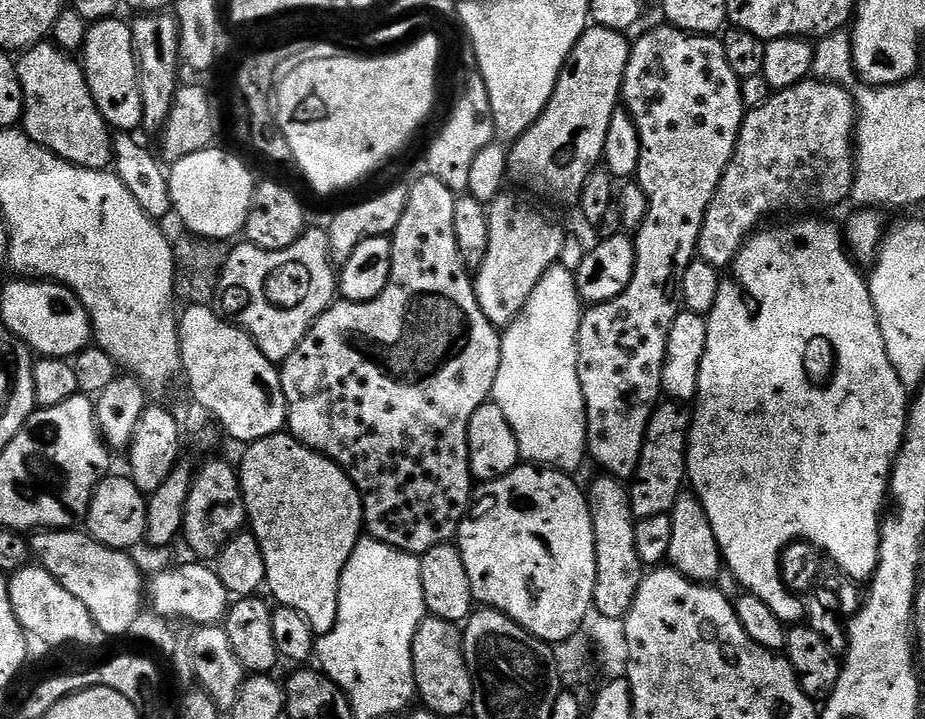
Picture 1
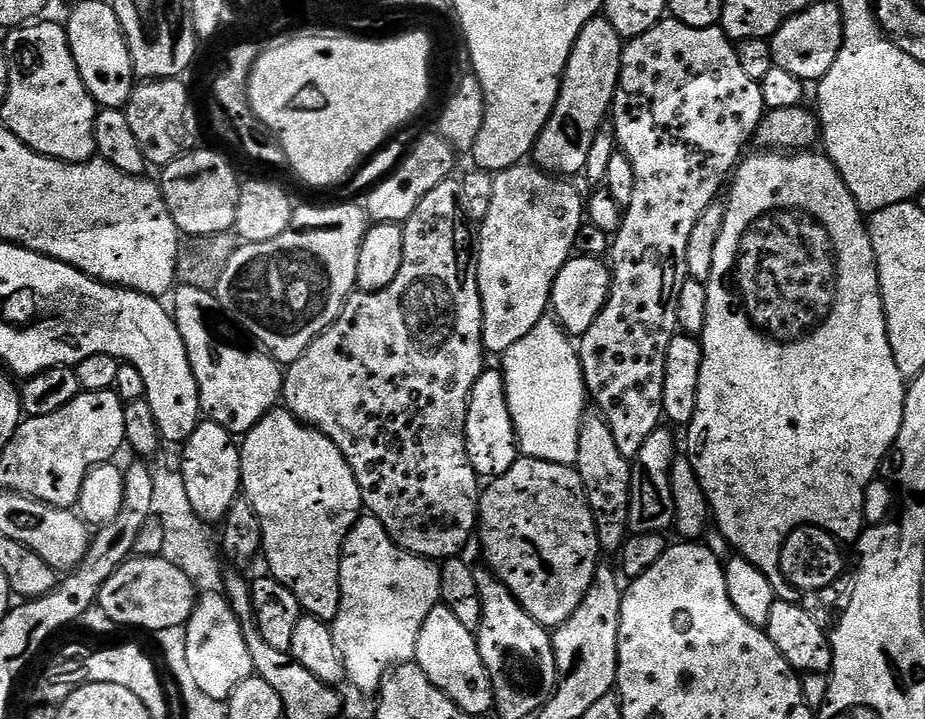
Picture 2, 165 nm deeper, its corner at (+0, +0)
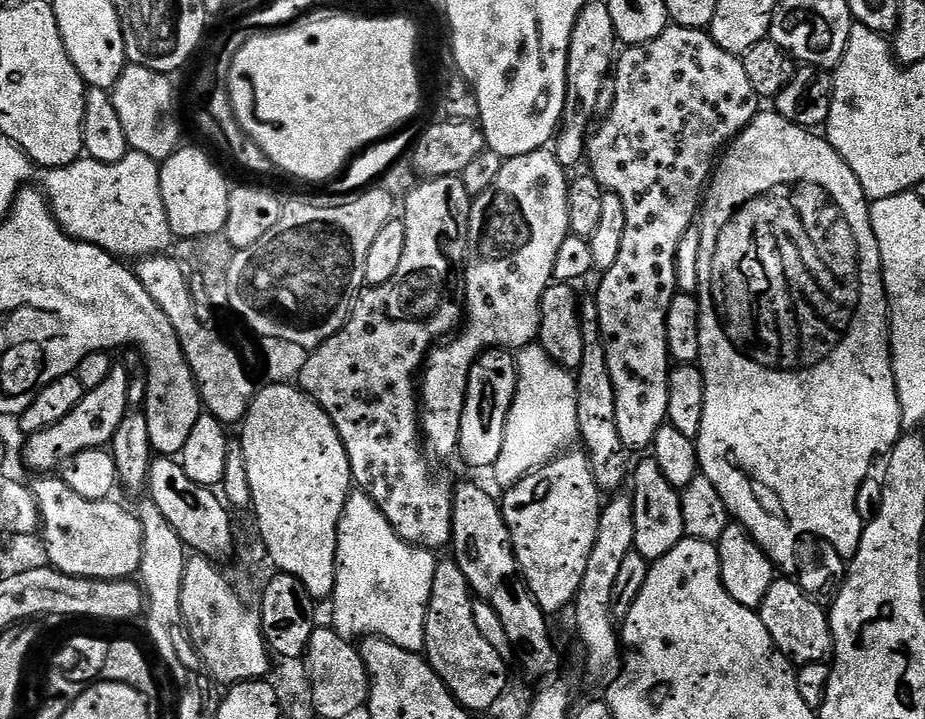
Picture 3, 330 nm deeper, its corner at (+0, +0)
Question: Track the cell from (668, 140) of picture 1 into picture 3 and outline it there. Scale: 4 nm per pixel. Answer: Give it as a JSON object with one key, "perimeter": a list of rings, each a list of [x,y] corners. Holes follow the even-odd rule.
{"perimeter":[[[665,28],[658,38],[648,44],[633,44],[625,47],[619,53],[614,64],[614,79],[616,93],[614,106],[608,115],[599,121],[600,129],[593,131],[588,137],[586,145],[586,164],[589,164],[590,174],[596,179],[605,192],[618,194],[622,200],[622,210],[626,212],[626,230],[622,230],[622,250],[618,250],[618,262],[610,266],[608,272],[599,277],[600,289],[594,293],[600,319],[600,334],[604,341],[606,352],[606,366],[610,366],[610,382],[614,384],[614,422],[618,422],[618,438],[622,438],[622,446],[629,453],[647,453],[652,447],[654,438],[660,427],[668,419],[668,374],[670,371],[670,357],[666,342],[666,314],[670,310],[670,302],[678,294],[676,286],[676,255],[678,242],[682,242],[682,234],[687,228],[693,227],[698,216],[698,209],[702,204],[702,197],[706,192],[706,185],[714,171],[714,165],[721,155],[722,149],[736,139],[737,134],[748,126],[761,111],[762,100],[757,96],[754,86],[750,86],[750,78],[746,78],[743,59],[737,53],[727,52],[712,41],[707,31],[699,28]]]}

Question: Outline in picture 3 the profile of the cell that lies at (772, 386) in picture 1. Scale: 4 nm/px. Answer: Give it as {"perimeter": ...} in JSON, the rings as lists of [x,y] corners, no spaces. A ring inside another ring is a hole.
{"perimeter":[[[761,110],[757,112],[748,126],[737,134],[736,139],[723,149],[718,163],[710,177],[710,183],[706,188],[706,195],[702,200],[702,207],[698,212],[698,227],[702,234],[702,246],[698,249],[698,299],[700,302],[700,359],[698,367],[704,373],[704,385],[706,386],[706,402],[702,410],[702,426],[696,435],[696,457],[700,463],[699,471],[704,477],[714,484],[714,488],[722,498],[729,513],[734,517],[735,523],[741,524],[746,531],[758,542],[758,546],[769,558],[777,569],[784,574],[792,574],[796,568],[796,543],[803,536],[821,536],[823,543],[827,547],[833,548],[841,558],[852,561],[854,554],[860,545],[860,539],[864,533],[866,523],[865,517],[860,517],[860,508],[856,505],[856,499],[860,496],[860,487],[864,484],[864,479],[872,472],[872,463],[876,459],[887,457],[896,441],[902,435],[902,425],[900,422],[900,403],[898,402],[898,390],[894,382],[894,370],[892,369],[892,345],[890,343],[890,313],[888,311],[888,295],[884,292],[884,278],[880,271],[880,251],[878,242],[874,238],[874,230],[870,222],[870,197],[864,193],[858,178],[854,178],[854,170],[850,170],[848,163],[843,160],[838,153],[832,149],[823,135],[807,128],[800,128],[794,122],[786,122],[774,110]]]}

